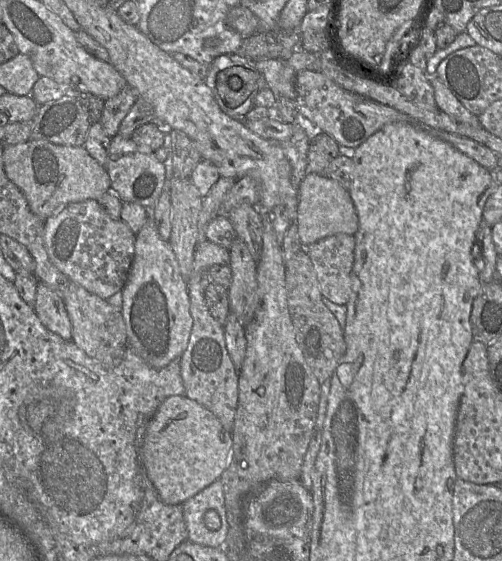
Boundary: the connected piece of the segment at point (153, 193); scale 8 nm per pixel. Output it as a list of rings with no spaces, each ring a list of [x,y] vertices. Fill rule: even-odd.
[[[120,134],[111,138],[105,168],[110,178],[111,189],[122,202],[134,202],[152,209],[163,191],[166,167],[152,151],[142,151],[132,140]]]

